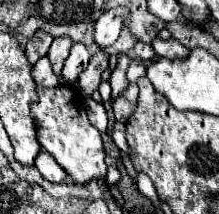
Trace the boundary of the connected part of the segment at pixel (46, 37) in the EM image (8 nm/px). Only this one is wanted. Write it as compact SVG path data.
M37 30L35 36L27 42L25 46L25 52L27 52L27 58L31 64L35 64L39 58L47 56L47 50L49 50L49 44L53 42L53 36L49 32L43 32L43 30Z

